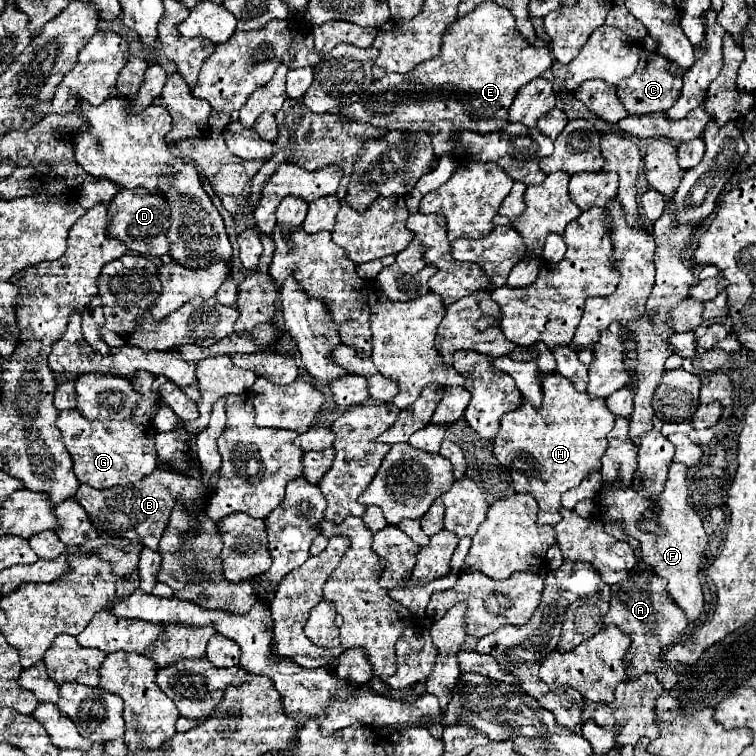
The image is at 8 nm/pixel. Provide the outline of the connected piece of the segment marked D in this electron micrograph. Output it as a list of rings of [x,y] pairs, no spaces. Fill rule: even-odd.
[[[120,189],[108,207],[108,237],[120,239],[128,251],[144,253],[146,257],[158,259],[170,251],[168,237],[164,235],[170,225],[170,209],[164,197],[152,195],[146,189]]]

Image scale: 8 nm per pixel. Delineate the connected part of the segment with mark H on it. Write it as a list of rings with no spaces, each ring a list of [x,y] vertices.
[[[556,373],[542,377],[542,393],[544,393],[544,399],[538,409],[530,403],[522,403],[518,409],[502,415],[500,431],[494,437],[494,455],[502,465],[508,467],[514,479],[514,489],[518,493],[532,493],[534,499],[538,501],[538,507],[540,507],[538,523],[556,525],[556,521],[560,521],[558,509],[562,507],[560,505],[562,493],[566,493],[572,487],[578,487],[588,473],[600,467],[600,457],[608,447],[606,435],[614,427],[616,419],[612,417],[612,413],[608,413],[604,399],[590,399],[586,397],[586,393],[578,393],[568,379]]]

